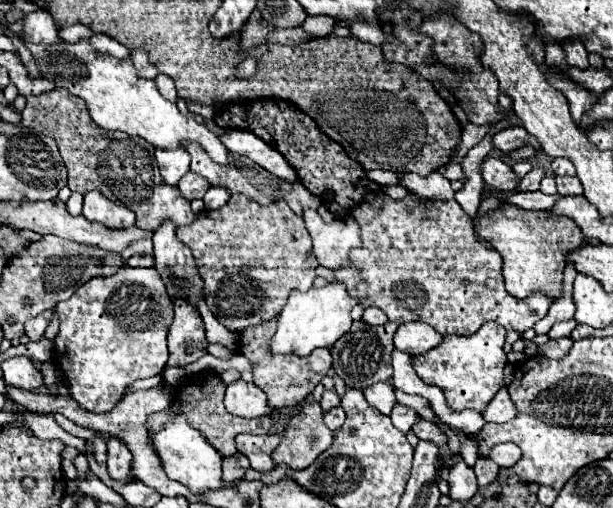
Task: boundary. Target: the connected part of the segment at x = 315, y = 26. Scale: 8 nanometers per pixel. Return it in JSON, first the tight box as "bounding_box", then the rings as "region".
{"bounding_box":[301,16,335,36],"region":[[[307,16],[307,20],[301,24],[301,28],[305,30],[305,32],[309,32],[311,36],[327,36],[327,34],[331,34],[331,30],[335,28],[335,20],[331,20],[331,18],[327,18],[327,16]]]}

